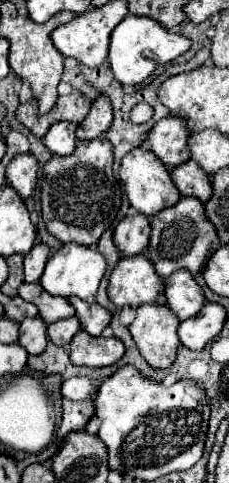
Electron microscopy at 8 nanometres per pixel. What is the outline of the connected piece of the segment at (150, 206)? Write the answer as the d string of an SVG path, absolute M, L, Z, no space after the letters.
M137 146L133 148L121 162L121 168L119 168L119 176L121 180L125 182L125 190L127 190L127 196L129 196L129 202L131 206L145 214L145 216L155 216L157 212L161 212L163 208L169 208L173 204L179 202L181 198L181 192L175 188L173 180L171 180L171 172L167 166L163 166L163 162L147 148L143 146Z

